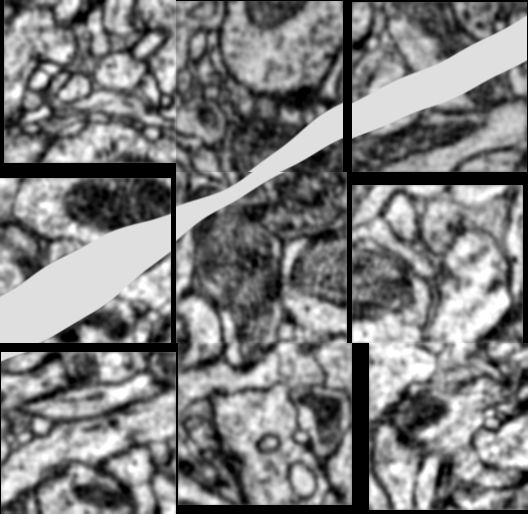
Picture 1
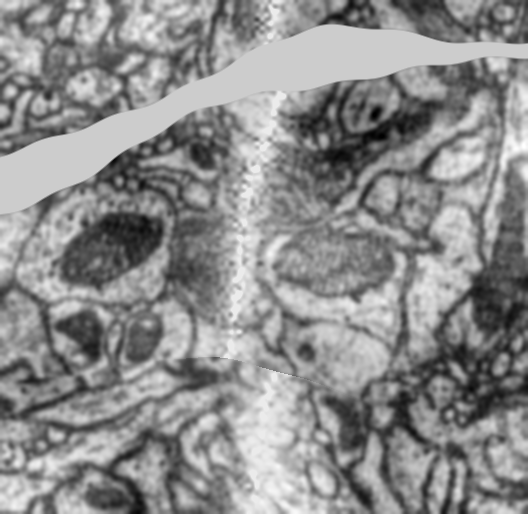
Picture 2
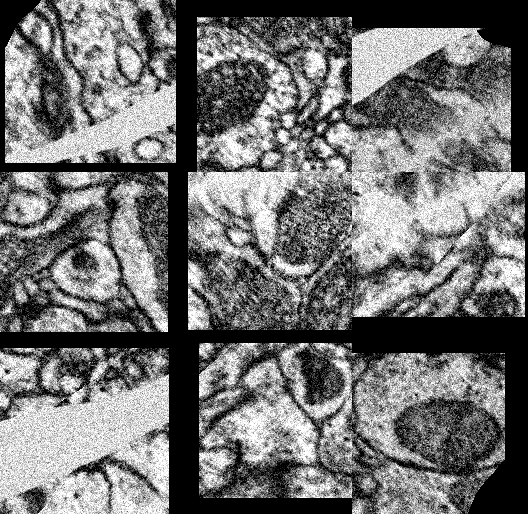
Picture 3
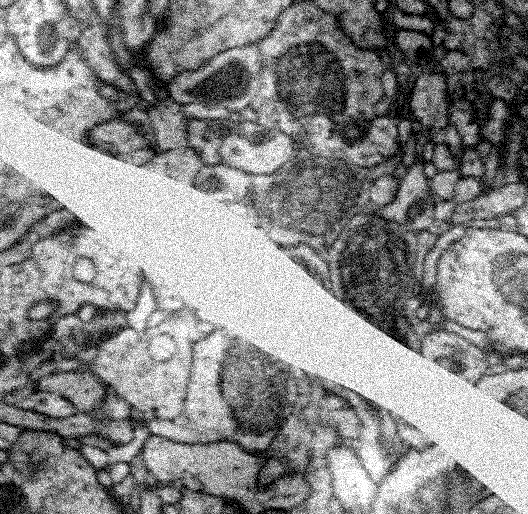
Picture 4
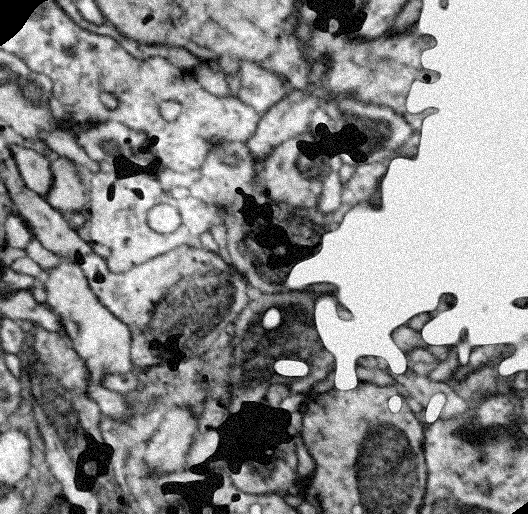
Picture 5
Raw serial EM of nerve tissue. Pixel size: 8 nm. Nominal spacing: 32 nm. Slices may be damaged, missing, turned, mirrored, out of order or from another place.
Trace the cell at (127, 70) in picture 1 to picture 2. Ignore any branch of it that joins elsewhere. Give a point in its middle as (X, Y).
(94, 87)

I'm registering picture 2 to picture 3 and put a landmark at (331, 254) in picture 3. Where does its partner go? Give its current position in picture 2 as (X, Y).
(314, 230)

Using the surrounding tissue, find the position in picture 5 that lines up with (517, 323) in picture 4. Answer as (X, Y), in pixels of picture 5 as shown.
(342, 484)

